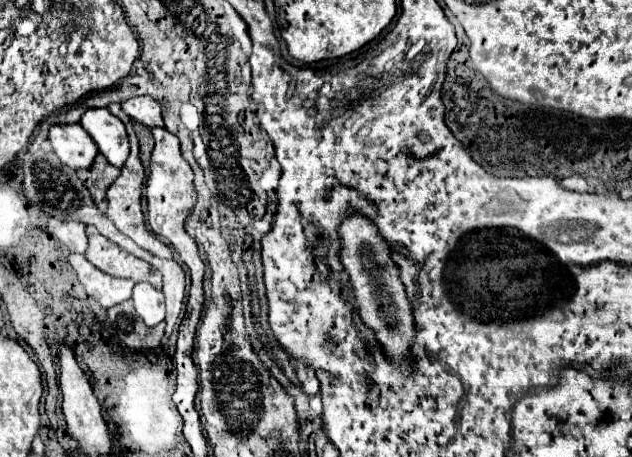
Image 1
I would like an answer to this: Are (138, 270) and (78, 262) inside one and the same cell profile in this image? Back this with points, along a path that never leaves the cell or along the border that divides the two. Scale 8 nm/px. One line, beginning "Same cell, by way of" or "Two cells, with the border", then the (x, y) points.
Two cells, with the border (85, 254), (87, 261), (103, 271), (103, 273), (119, 279), (130, 279), (136, 284)

